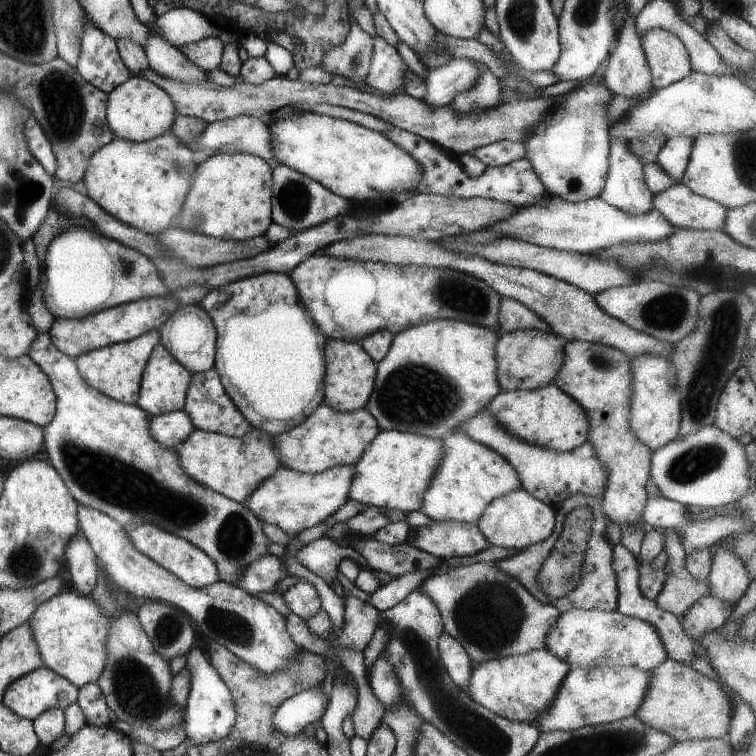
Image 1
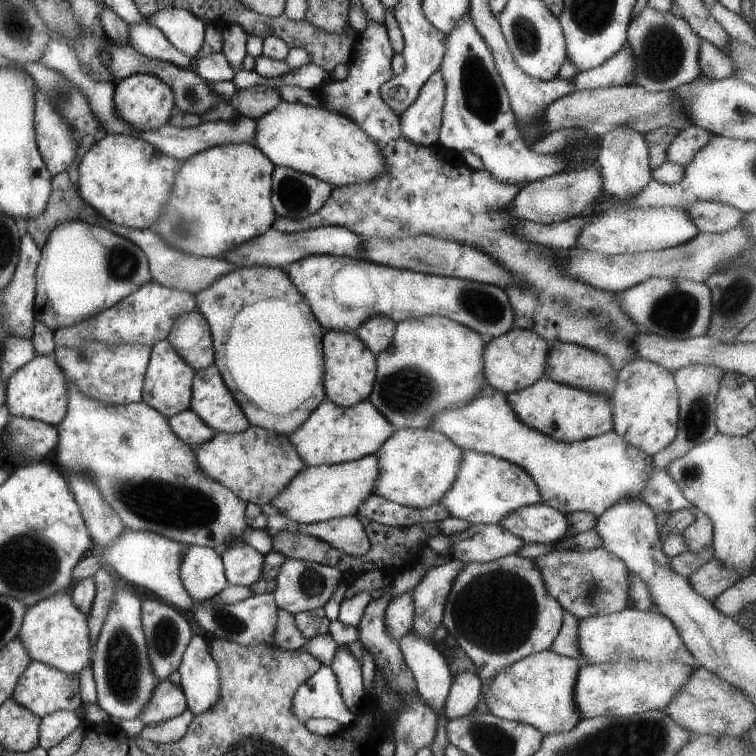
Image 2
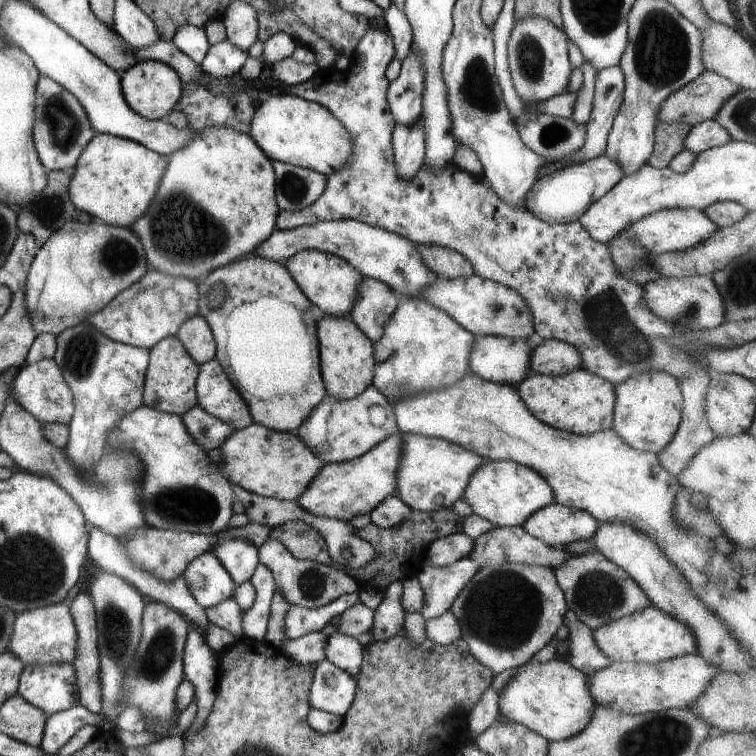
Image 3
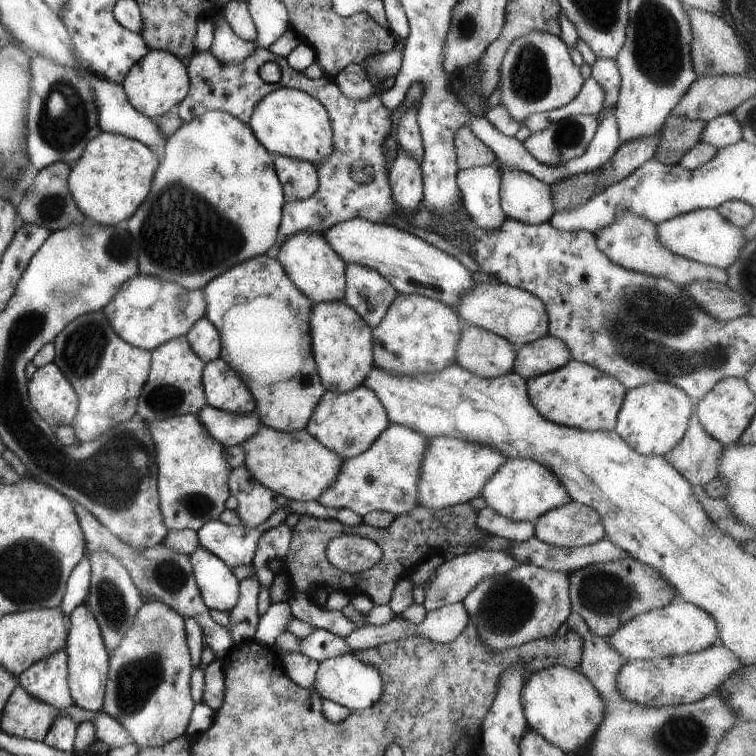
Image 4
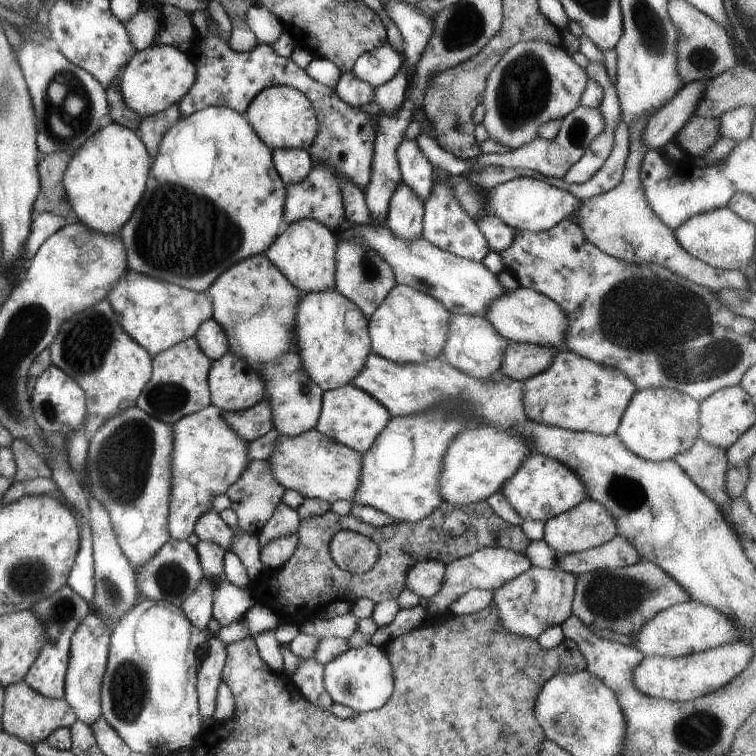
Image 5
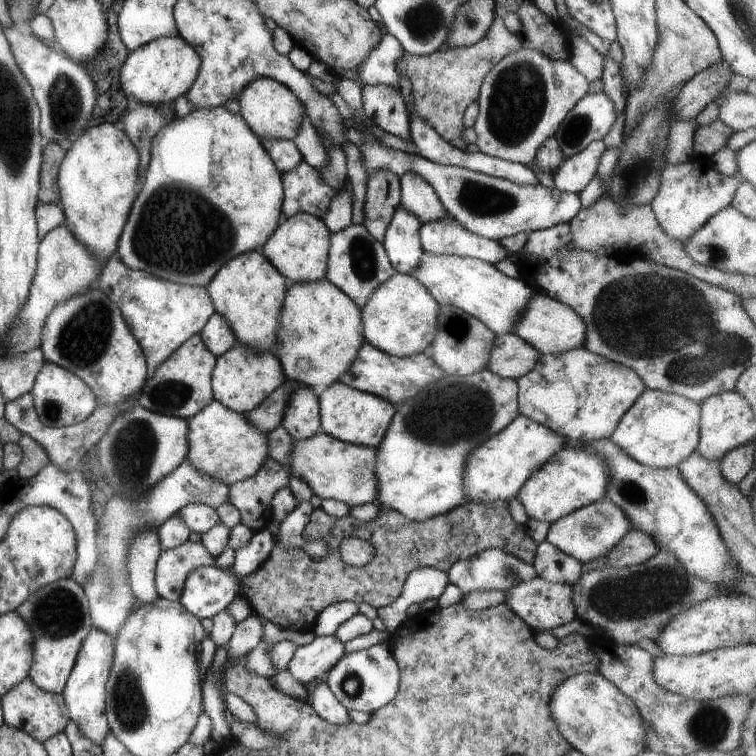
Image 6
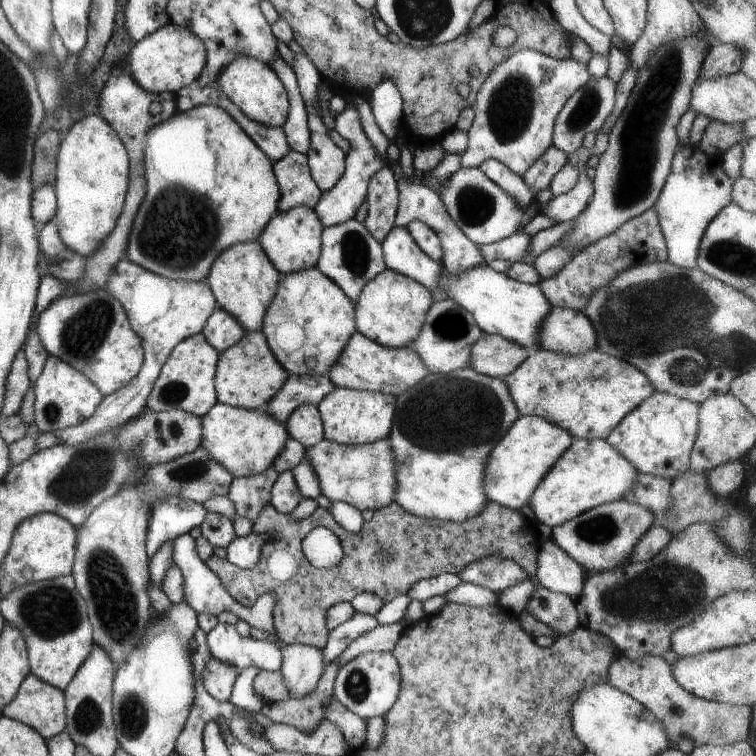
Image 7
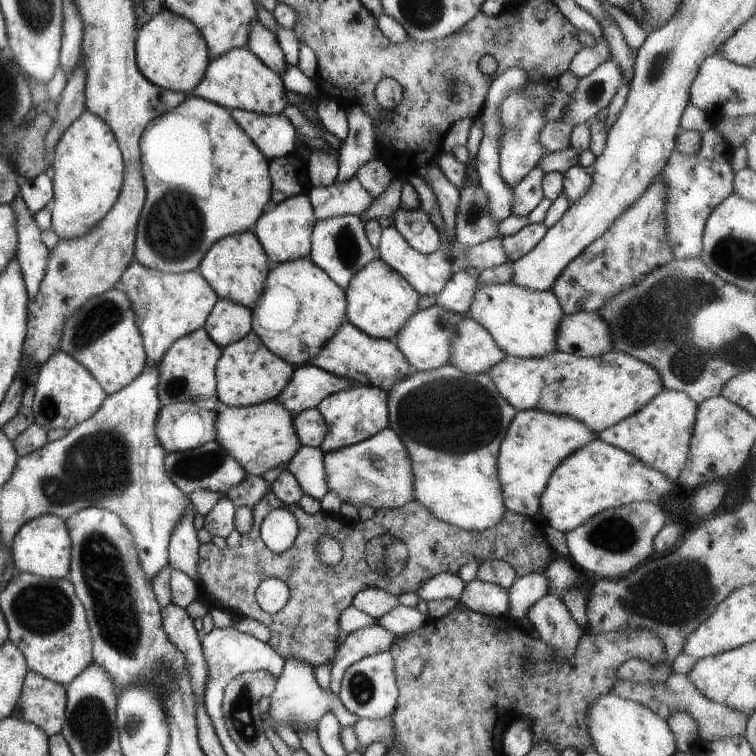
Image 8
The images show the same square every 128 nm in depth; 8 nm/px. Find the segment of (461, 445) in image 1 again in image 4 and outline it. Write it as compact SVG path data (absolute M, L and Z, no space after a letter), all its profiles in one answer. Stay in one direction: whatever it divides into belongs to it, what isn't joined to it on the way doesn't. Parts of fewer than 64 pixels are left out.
M522 458L505 460L481 486L479 497L485 502L485 507L511 522L532 523L543 512L563 506L565 502L570 501L567 490L549 470L545 470L545 466Z

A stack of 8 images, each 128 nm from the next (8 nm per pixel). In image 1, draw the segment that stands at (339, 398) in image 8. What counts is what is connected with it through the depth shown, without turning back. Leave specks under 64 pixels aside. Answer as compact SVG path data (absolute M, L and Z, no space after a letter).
M321 403L305 421L295 424L291 430L273 436L276 457L281 466L309 474L317 474L333 466L351 466L379 431L376 419L365 407L345 413L332 410Z

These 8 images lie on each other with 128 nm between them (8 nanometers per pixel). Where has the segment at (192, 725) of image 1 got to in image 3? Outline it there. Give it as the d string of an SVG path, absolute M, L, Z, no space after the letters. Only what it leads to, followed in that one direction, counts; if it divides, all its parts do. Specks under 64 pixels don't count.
M189 625L183 650L183 679L193 686L195 723L203 725L215 698L218 664L213 650L207 647L204 633Z

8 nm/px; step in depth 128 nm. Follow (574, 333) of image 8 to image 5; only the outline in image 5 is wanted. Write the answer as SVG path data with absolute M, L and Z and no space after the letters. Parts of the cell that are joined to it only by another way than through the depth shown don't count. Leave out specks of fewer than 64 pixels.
M521 286L506 291L499 298L493 298L493 302L489 302L485 314L481 314L481 316L508 341L551 346L557 349L562 348L565 330L569 328L565 312L555 304L553 299Z

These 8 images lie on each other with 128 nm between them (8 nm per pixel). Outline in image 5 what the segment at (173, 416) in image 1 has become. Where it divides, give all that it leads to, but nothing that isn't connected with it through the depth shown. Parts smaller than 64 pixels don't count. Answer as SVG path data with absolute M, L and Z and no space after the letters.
M265 398L245 410L225 412L219 409L219 414L227 422L229 430L233 430L245 442L253 442L268 430L273 429L271 409Z

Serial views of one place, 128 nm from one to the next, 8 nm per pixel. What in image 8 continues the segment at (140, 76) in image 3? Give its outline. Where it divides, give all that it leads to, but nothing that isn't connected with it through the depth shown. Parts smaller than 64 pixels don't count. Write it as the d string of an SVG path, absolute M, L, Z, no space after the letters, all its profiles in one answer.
M167 9L154 14L136 31L135 62L141 74L154 85L170 91L187 93L203 78L210 61L205 39L197 26Z

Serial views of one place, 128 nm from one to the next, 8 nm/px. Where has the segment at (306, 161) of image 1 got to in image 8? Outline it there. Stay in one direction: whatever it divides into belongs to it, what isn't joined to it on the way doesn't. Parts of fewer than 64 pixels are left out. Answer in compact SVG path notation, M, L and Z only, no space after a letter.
M232 48L219 58L210 59L203 78L186 96L198 96L228 109L241 109L255 114L281 114L287 106L286 88L281 77L265 66L248 48Z

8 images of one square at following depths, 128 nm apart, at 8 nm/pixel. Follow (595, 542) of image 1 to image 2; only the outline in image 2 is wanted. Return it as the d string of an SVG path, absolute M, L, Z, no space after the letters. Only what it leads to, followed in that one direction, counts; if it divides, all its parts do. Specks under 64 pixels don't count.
M581 511L569 512L569 514L564 515L567 518L568 526L567 532L563 534L563 538L559 538L557 542L553 542L553 551L550 550L543 557L532 560L533 566L541 572L541 582L545 584L545 594L548 594L549 598L553 598L555 602L558 602L563 612L569 612L577 618L585 618L589 614L611 613L624 609L627 607L627 602L629 602L629 596L627 596L627 590L629 590L629 574L627 574L627 569L623 561L615 558L613 554L609 554L602 546L583 552L556 548L559 542L575 536L581 528L594 528L597 517L589 512Z

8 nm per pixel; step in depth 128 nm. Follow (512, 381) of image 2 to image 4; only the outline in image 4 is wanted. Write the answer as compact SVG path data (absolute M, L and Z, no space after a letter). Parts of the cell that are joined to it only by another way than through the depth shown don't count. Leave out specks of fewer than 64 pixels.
M464 323L456 346L455 362L481 378L497 378L511 373L516 346L488 330Z

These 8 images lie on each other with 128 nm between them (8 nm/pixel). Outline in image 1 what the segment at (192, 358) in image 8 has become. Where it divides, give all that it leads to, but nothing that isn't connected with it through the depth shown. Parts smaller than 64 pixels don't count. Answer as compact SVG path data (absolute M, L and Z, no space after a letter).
M160 342L157 343L149 354L143 369L136 406L145 410L150 417L172 411L182 411L190 378L190 372L185 370Z

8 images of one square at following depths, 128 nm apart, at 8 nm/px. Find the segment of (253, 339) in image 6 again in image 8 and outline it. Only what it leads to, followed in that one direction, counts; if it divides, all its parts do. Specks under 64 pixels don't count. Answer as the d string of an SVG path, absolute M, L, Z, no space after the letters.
M249 228L239 234L229 234L219 238L205 251L196 271L207 281L218 298L230 300L239 306L252 308L261 296L263 282L267 278L270 265L268 258L256 240L254 231Z

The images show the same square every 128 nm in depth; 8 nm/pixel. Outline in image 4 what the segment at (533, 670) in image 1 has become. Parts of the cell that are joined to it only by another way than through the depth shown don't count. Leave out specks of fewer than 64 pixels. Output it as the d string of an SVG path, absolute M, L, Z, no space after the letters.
M559 665L541 668L525 677L519 700L527 728L545 737L566 755L587 750L605 712L605 703L591 681L579 669Z

